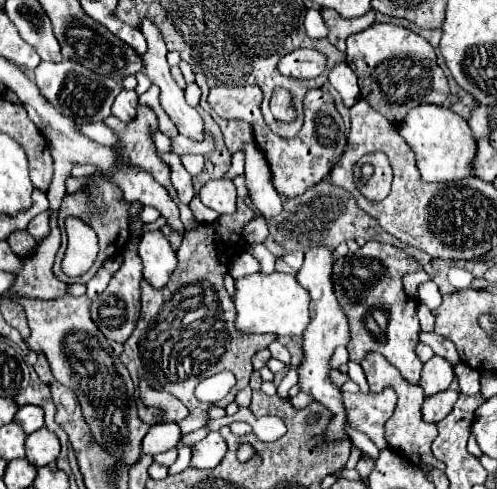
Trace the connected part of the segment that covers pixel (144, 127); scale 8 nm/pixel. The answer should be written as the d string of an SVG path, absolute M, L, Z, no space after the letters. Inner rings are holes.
M139 103L137 115L133 121L125 123L125 121L111 115L105 119L105 123L121 139L121 147L117 147L117 153L121 153L129 163L141 165L143 169L147 169L169 191L169 195L177 201L177 197L173 193L173 185L169 181L169 167L157 155L157 147L153 141L153 133L159 131L155 111L151 107Z

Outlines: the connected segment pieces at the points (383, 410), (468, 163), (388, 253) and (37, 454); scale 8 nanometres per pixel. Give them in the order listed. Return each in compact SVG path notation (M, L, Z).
M393 389L367 395L363 393L341 393L341 395L351 427L367 433L379 449L385 449L387 441L383 425L393 415L397 403L397 395L393 393Z
M417 105L401 123L401 135L411 145L417 157L417 167L425 181L455 181L473 175L473 159L477 143L471 127L463 117L441 105Z
M367 241L359 251L347 253L345 257L339 257L333 265L333 287L339 299L339 305L345 309L345 315L349 317L349 325L353 331L353 341L349 341L349 361L361 363L365 359L365 353L381 353L391 365L395 365L403 379L417 385L423 363L415 355L415 345L419 343L419 319L417 319L417 301L405 295L403 291L403 277L413 271L421 271L423 265L407 255L403 249L391 245L391 243L379 243L379 241Z
M43 427L43 429L27 435L25 449L27 449L27 459L31 461L31 465L35 465L39 469L39 467L53 463L59 457L61 445L59 445L57 435L53 431L49 431L47 427Z

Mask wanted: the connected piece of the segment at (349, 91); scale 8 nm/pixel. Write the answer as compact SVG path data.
M347 63L337 65L335 69L329 71L329 83L335 87L335 91L339 93L347 108L351 108L360 98L357 75L351 73L351 69L349 69Z

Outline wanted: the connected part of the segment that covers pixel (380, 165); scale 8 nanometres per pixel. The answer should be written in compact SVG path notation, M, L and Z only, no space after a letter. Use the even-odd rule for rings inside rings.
M377 152L361 158L354 169L355 183L359 192L371 201L381 201L389 195L393 180L393 172L390 163L384 153ZM367 163L374 168L374 173L364 186L359 186L361 165Z

